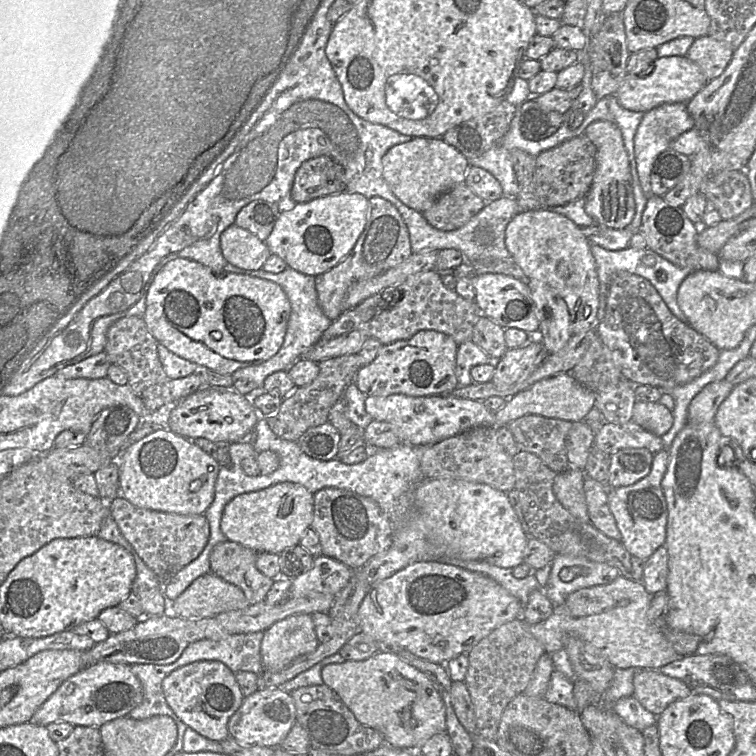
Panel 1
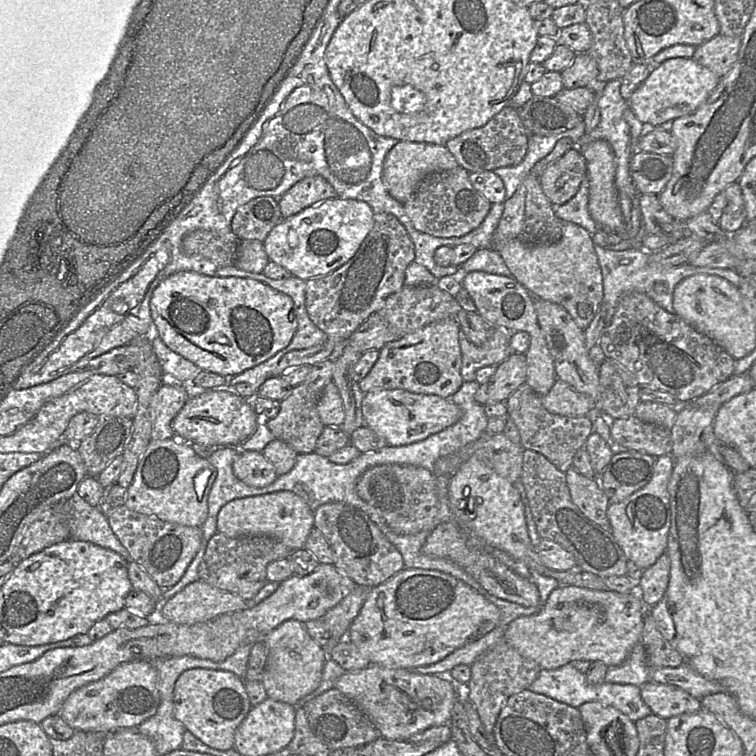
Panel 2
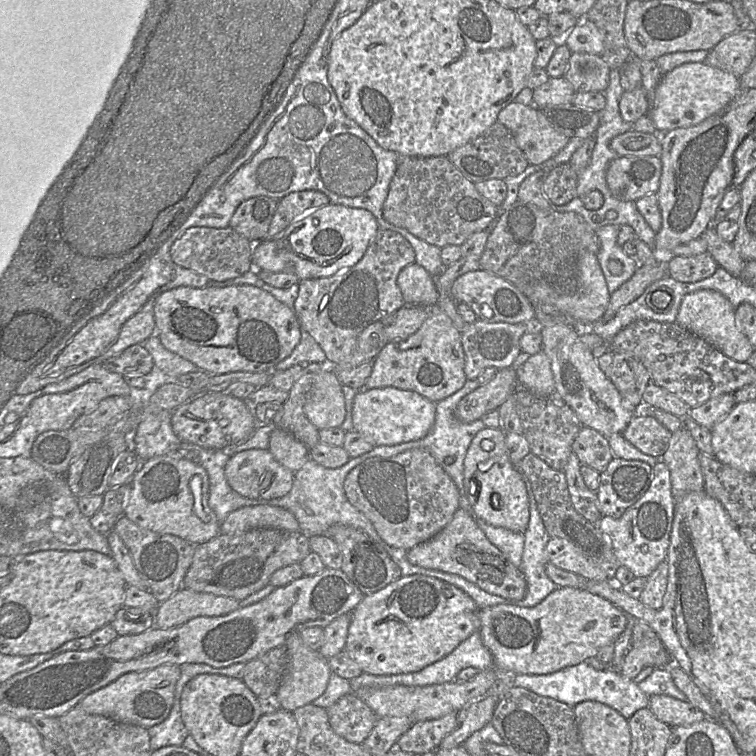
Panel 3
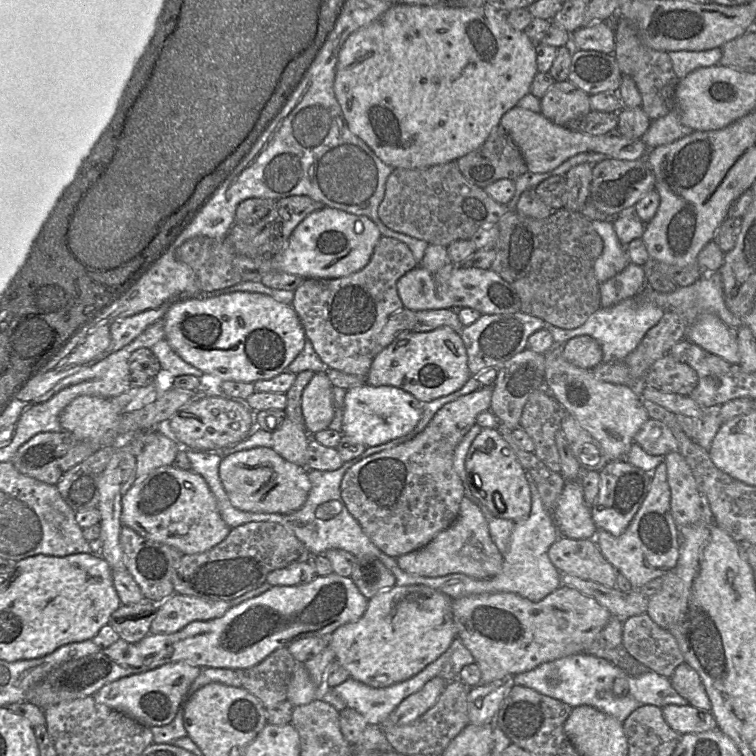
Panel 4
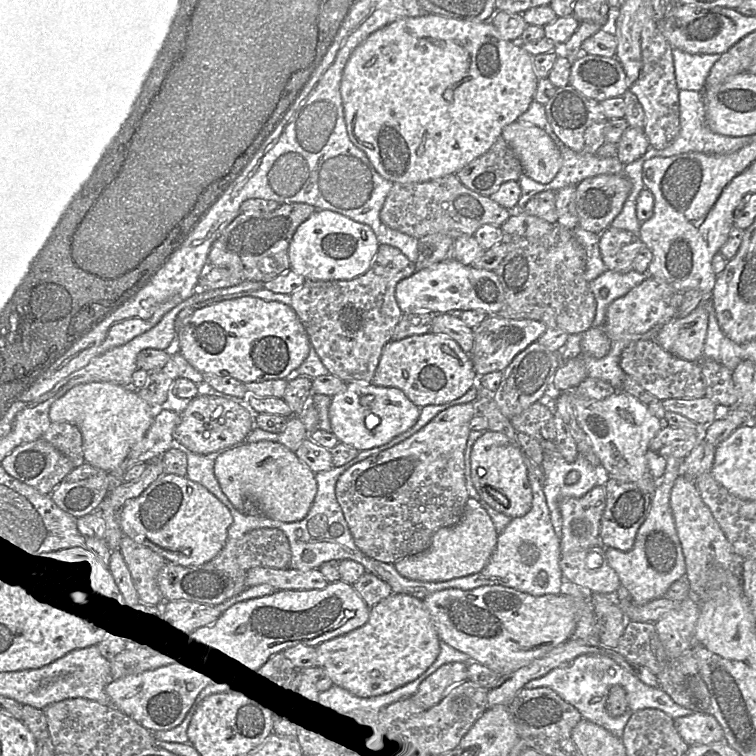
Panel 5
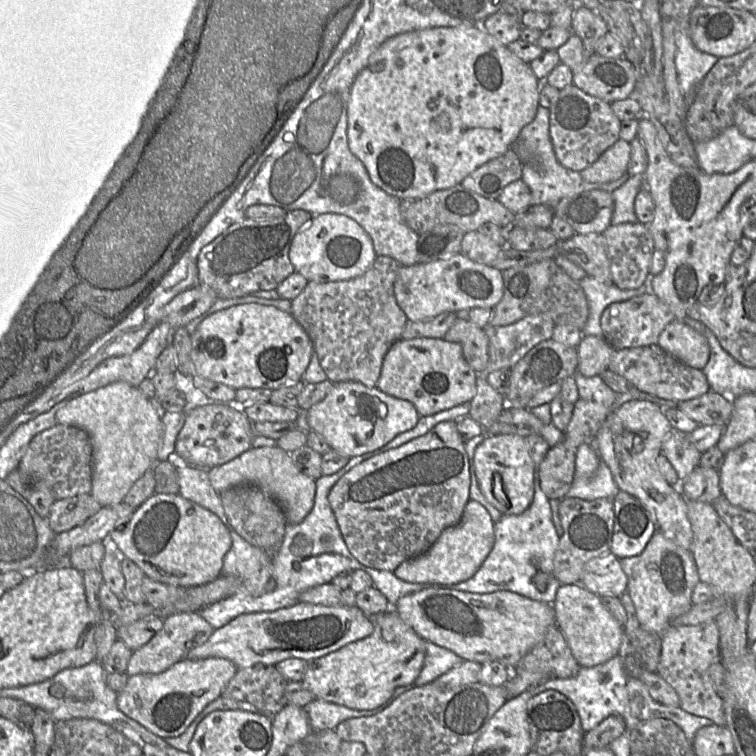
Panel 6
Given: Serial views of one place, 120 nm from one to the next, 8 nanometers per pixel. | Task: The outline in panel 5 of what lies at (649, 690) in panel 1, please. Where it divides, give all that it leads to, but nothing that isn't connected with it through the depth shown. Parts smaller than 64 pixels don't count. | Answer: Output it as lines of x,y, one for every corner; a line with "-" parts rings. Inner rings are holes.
694,712
674,719
674,725
688,746
724,741
723,730
716,718
707,712

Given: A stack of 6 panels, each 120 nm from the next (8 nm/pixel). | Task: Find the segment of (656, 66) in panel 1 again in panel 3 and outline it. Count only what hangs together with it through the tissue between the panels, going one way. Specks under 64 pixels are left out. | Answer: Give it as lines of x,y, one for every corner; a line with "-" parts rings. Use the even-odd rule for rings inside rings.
688,62
663,74
648,113
658,132
697,125
723,111
739,89
739,77
705,62

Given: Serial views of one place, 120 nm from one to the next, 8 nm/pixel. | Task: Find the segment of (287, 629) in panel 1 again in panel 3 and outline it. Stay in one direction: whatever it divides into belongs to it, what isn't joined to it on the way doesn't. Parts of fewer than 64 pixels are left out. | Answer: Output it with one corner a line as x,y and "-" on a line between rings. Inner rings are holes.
298,632
289,634
284,646
287,650
288,666
275,695
279,700
281,709
293,712
311,704
325,692
331,670
328,660
319,651
308,648

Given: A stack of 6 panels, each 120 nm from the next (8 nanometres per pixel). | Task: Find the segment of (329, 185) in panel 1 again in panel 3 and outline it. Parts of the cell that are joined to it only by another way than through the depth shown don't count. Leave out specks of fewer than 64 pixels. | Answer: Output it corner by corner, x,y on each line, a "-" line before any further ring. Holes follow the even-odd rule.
303,190
287,194
278,200
265,239
275,238
291,223
328,203
330,203
329,198
316,190

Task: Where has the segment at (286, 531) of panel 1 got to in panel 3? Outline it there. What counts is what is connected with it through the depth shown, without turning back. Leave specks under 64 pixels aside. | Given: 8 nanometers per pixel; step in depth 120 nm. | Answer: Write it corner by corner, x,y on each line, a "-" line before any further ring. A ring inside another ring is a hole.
271,505
244,506
232,511
221,522
221,533
238,535
252,528
271,527
300,531
295,516
281,507

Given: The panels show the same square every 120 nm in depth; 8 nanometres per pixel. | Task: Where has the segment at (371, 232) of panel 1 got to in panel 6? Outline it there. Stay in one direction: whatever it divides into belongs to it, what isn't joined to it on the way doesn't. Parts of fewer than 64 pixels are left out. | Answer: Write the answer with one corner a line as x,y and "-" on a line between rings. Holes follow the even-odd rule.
376,256
373,264
362,275
341,281
309,281
303,291
291,300
292,316
312,341
322,369
332,383
358,381
376,387
385,354
397,340
408,321
394,296
393,285
400,265
388,256

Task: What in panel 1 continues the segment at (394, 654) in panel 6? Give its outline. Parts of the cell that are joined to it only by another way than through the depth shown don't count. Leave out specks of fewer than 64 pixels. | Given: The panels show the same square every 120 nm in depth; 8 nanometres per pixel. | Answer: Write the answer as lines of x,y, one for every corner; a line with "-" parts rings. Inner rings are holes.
426,561
426,562
416,562
406,566
405,568
397,571
392,576
381,580
371,586
370,590
367,592
360,604
358,610
359,617
359,631
370,636
374,641
376,641
381,649
390,648
404,648
411,652
412,654
420,657
422,659
428,660
435,664
446,664
448,661
456,656
462,654
467,654
473,647
475,647
482,639
490,635
494,630
502,626
503,624
512,621
517,618
522,618
522,612
525,606
513,596
509,591
503,588
496,581
490,577
473,572
456,565
448,564
440,561

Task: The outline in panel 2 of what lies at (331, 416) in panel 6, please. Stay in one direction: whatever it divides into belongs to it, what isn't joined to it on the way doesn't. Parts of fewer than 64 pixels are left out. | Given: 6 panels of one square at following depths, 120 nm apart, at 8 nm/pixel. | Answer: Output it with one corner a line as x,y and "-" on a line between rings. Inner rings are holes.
403,389
371,390
362,400
364,425
382,436
388,445
401,446
426,439
456,423
462,416
461,408
449,398
432,394
417,394

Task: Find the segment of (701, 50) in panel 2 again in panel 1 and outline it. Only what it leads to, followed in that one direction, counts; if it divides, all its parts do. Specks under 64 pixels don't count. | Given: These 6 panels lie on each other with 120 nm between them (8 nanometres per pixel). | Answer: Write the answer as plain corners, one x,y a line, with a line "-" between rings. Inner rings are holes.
709,36
694,39
686,57
700,67
707,81
718,78
731,62
734,51

